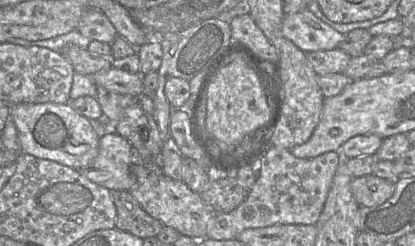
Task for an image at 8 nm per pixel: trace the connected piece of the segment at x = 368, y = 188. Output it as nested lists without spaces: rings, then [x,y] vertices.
[[[369,174],[353,178],[350,188],[359,206],[373,207],[381,205],[393,195],[395,181]]]

